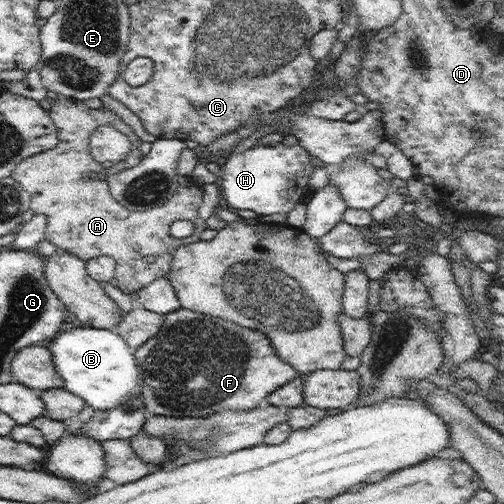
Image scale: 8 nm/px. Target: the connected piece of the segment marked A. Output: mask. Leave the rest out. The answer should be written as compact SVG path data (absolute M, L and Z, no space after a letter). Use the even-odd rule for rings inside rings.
M64 97L51 102L52 109L48 112L58 131L58 145L22 160L11 178L30 193L30 210L34 215L44 214L47 217L46 239L60 250L85 261L102 255L112 257L116 261L114 278L119 282L119 289L134 295L154 280L170 273L171 262L179 246L201 240L200 234L207 228L206 221L198 216L198 209L203 203L203 186L196 185L191 178L184 179L178 175L178 188L169 202L145 211L126 210L112 198L105 180L104 166L92 158L88 144L92 133L99 128L124 133L131 142L131 150L124 162L120 162L124 166L112 168L116 174L122 168L138 166L142 160L140 138L129 124L109 108L92 109ZM177 220L190 221L196 230L189 237L172 237L170 225Z

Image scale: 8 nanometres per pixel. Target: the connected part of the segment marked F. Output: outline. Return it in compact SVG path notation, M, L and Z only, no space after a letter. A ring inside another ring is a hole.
M182 307L165 314L161 329L137 348L135 355L142 371L140 395L145 407L154 414L173 418L252 410L299 375L277 355L262 331Z

